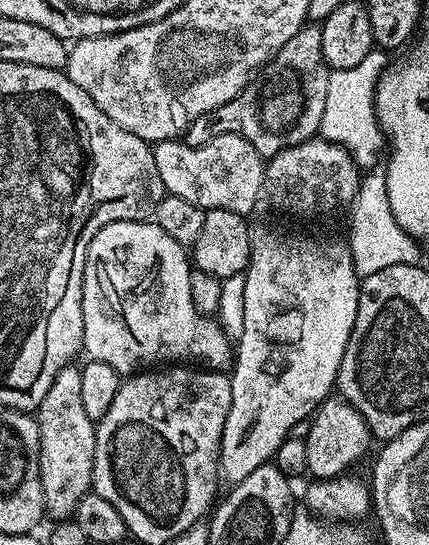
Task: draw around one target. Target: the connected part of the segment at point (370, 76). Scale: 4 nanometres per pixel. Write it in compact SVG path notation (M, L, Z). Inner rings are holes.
M375 49L352 69L331 71L328 81L328 97L324 97L324 117L320 128L321 138L330 143L340 143L354 158L359 168L370 169L379 161L378 154L384 151L382 127L378 124L374 108L374 90L378 79L388 66L387 52Z

